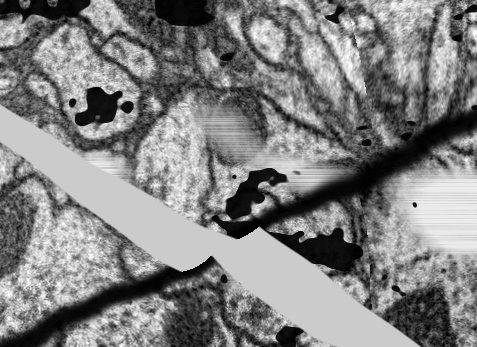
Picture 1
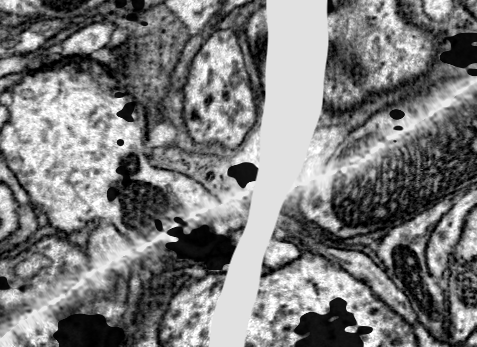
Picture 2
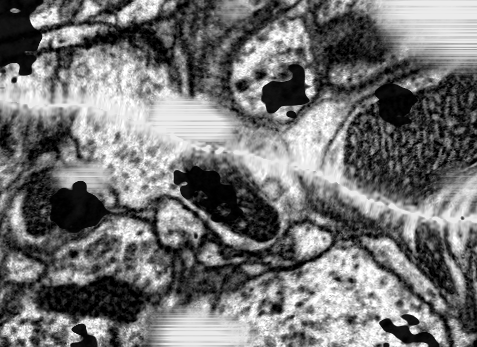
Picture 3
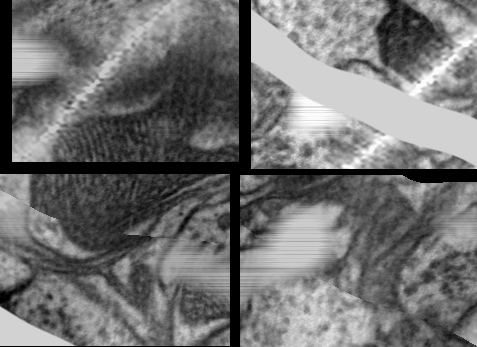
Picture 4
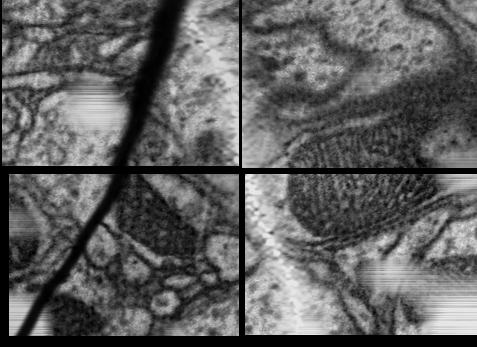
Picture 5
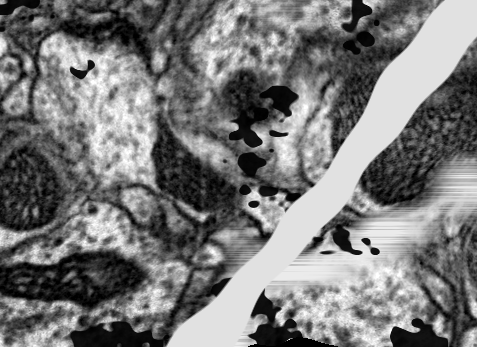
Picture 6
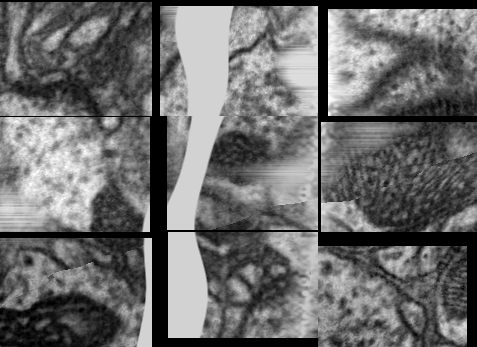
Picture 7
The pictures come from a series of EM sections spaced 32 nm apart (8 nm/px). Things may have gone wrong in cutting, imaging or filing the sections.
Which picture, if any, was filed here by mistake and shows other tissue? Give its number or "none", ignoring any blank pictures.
1

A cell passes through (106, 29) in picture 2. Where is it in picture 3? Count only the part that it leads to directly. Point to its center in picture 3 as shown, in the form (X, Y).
(148, 7)

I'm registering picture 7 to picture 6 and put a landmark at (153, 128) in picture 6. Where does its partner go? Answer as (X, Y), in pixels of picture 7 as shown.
(100, 180)

